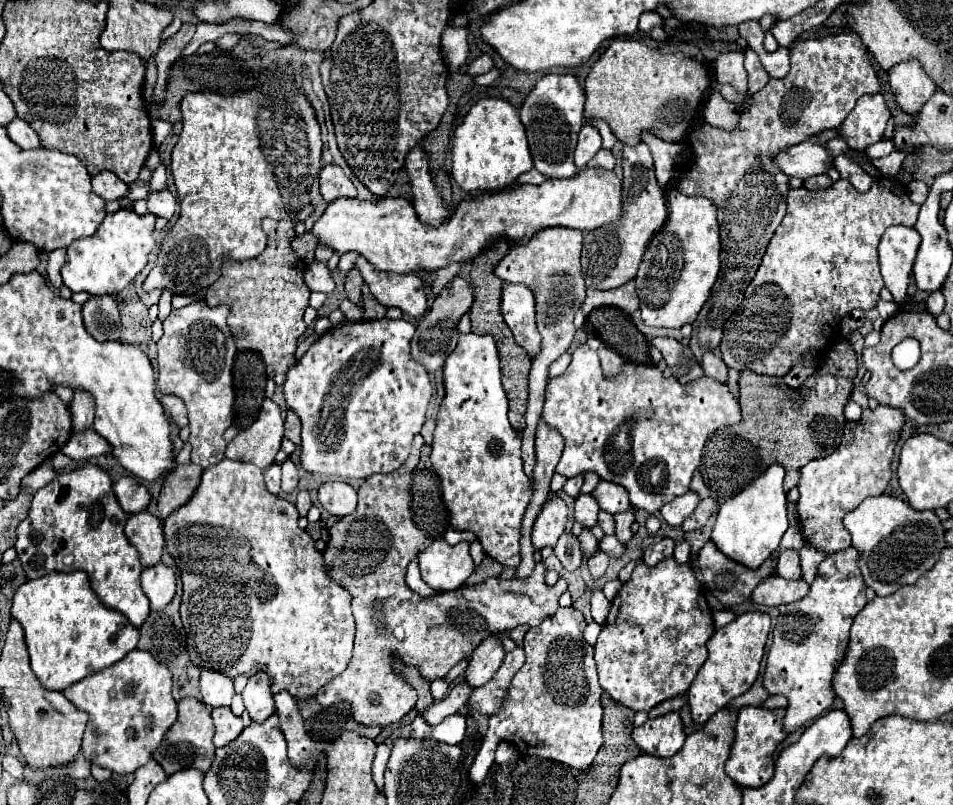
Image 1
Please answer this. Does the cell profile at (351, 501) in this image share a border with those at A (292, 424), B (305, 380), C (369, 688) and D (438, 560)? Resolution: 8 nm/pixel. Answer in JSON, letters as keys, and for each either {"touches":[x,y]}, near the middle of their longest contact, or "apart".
{"A":"apart","B":{"touches":[334,479]},"C":{"touches":[355,508]},"D":"apart"}

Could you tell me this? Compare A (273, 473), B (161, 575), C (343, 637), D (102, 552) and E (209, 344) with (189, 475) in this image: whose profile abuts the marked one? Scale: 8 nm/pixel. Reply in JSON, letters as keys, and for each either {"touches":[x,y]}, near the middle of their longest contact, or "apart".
{"A":"apart","B":"apart","C":{"touches":[189,498]},"D":"apart","E":{"touches":[198,465]}}

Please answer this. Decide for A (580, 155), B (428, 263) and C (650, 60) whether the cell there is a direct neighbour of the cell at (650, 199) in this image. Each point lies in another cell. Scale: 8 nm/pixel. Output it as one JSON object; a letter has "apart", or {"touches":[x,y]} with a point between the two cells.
{"A":"apart","B":{"touches":[619,214]},"C":{"touches":[632,145]}}

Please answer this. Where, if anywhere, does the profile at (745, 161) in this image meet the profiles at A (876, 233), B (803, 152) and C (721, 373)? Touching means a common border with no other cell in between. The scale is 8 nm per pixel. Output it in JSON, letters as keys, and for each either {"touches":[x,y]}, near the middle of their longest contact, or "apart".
{"A":{"touches":[757,269]},"B":{"touches":[782,151]},"C":{"touches":[704,353]}}

